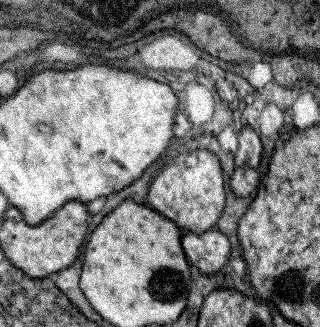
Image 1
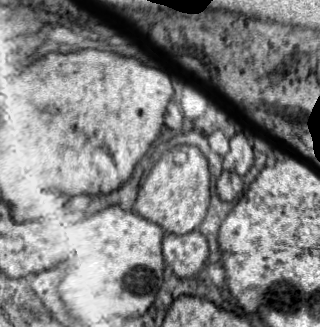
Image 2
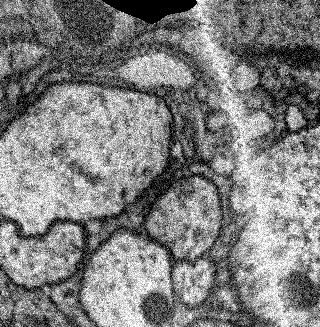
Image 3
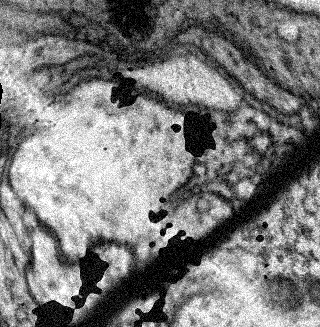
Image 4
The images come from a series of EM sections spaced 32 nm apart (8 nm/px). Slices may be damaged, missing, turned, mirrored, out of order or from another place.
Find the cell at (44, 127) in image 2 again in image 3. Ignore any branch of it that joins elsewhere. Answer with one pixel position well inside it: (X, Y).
(75, 154)

